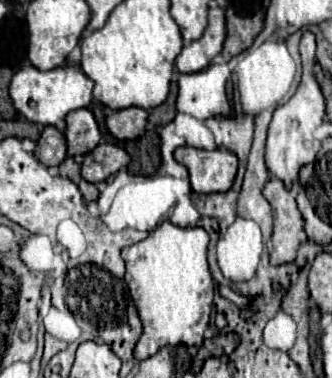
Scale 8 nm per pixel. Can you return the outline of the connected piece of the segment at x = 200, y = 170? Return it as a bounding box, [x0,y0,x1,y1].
[175,146,237,194]

